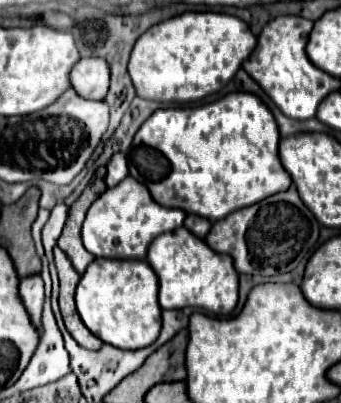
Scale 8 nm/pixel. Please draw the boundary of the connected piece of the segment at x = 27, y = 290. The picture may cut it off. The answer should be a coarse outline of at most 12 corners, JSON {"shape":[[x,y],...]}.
{"shape":[[23,277],[19,293],[41,333],[43,279]]}

